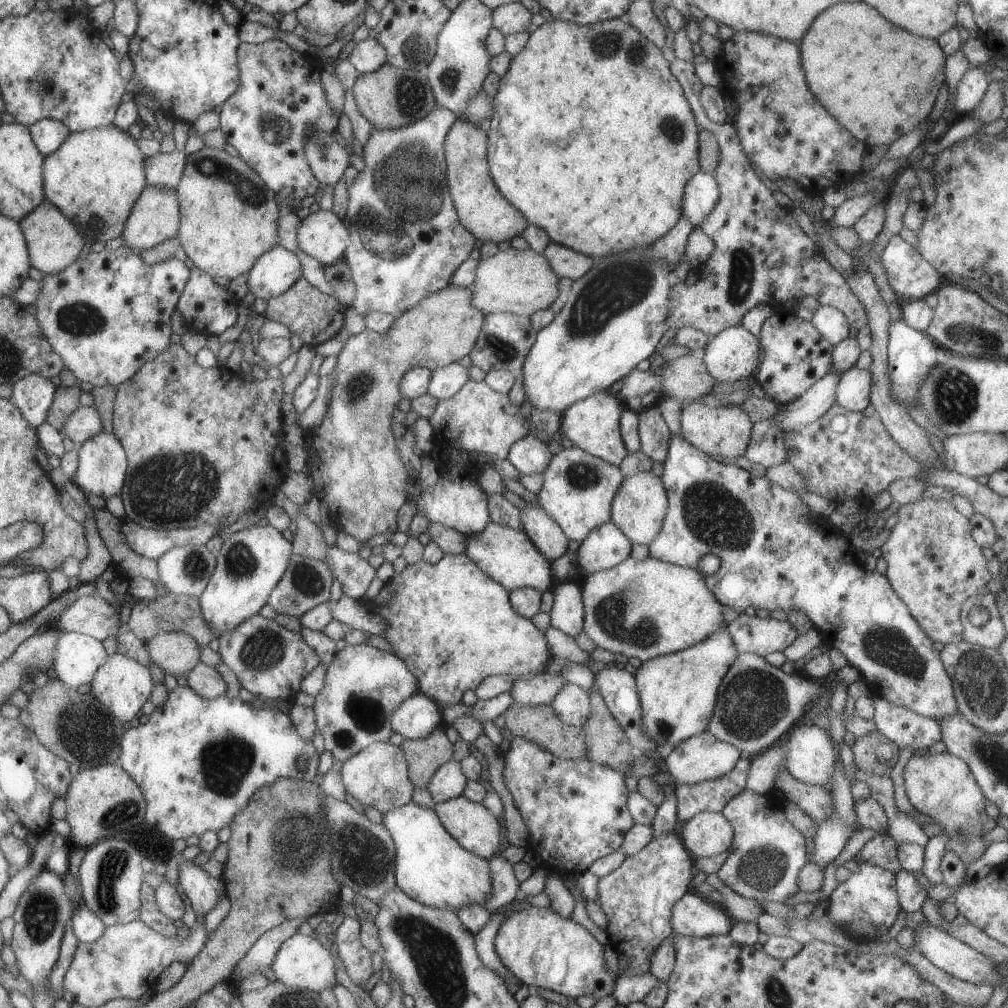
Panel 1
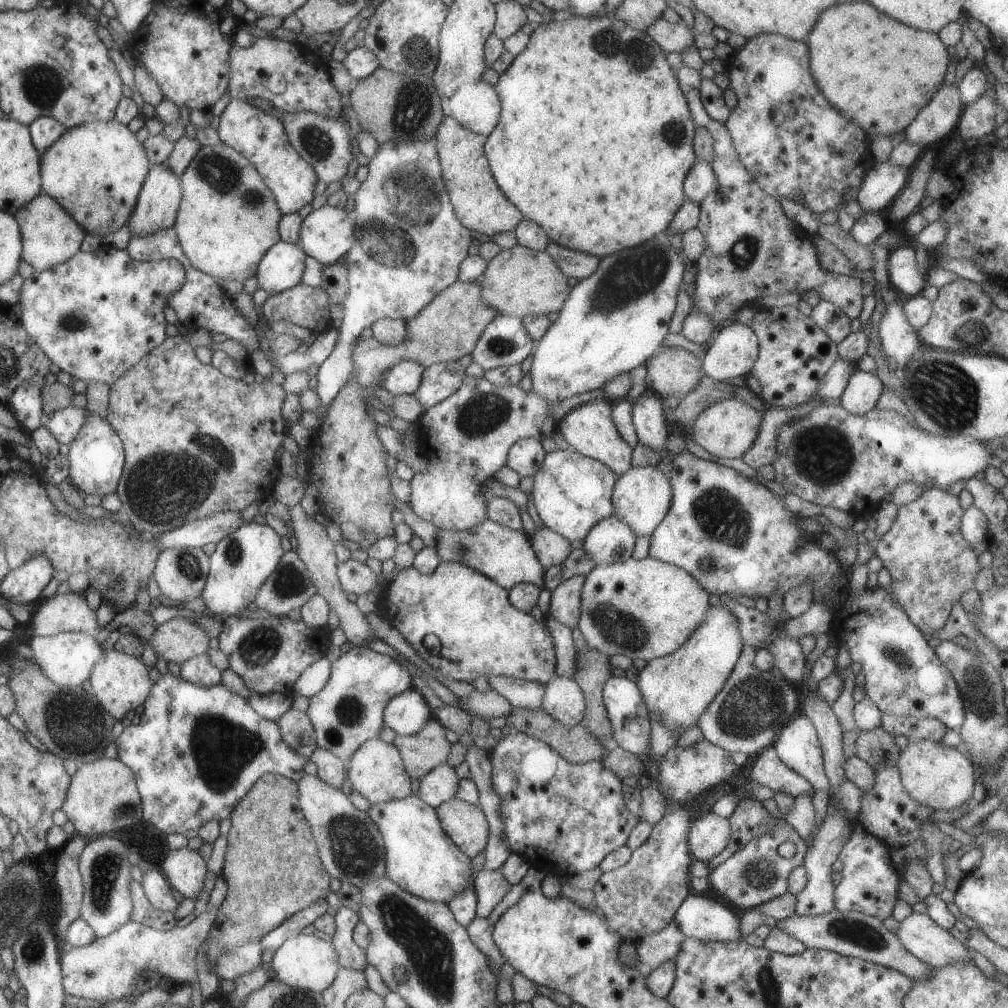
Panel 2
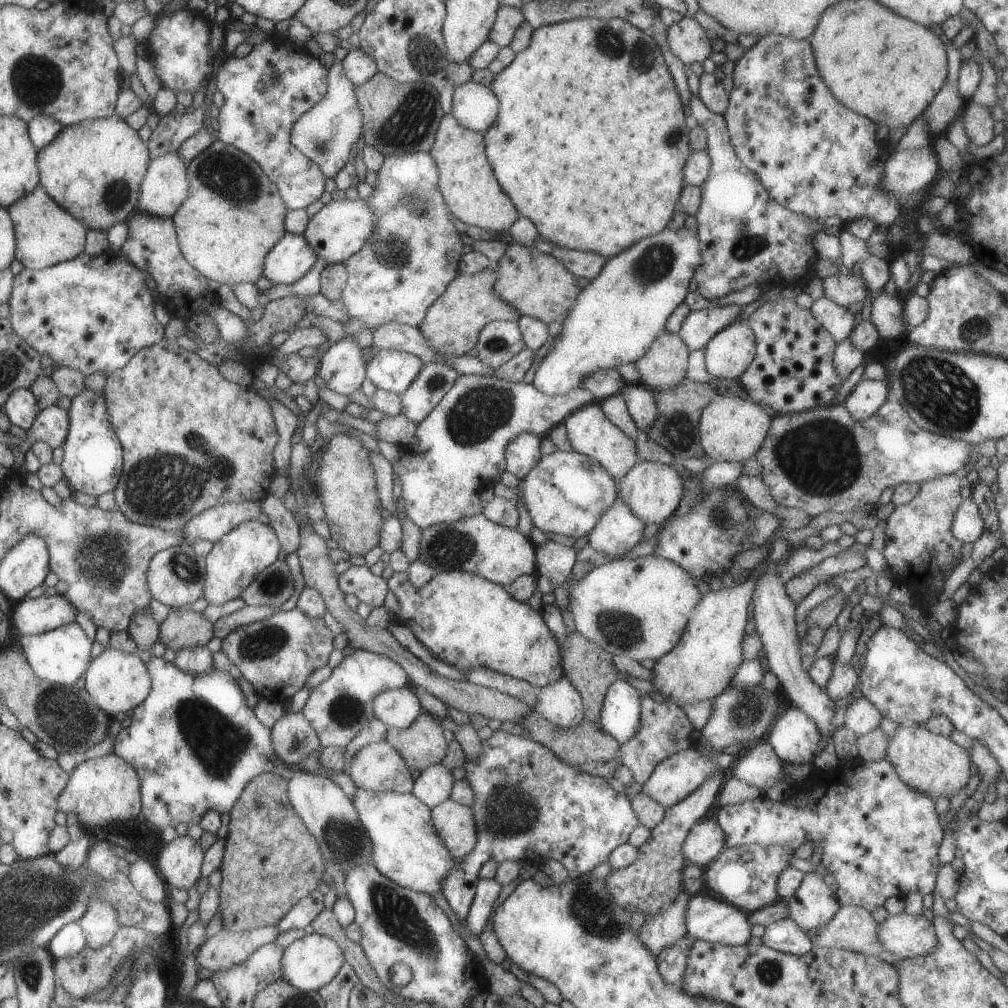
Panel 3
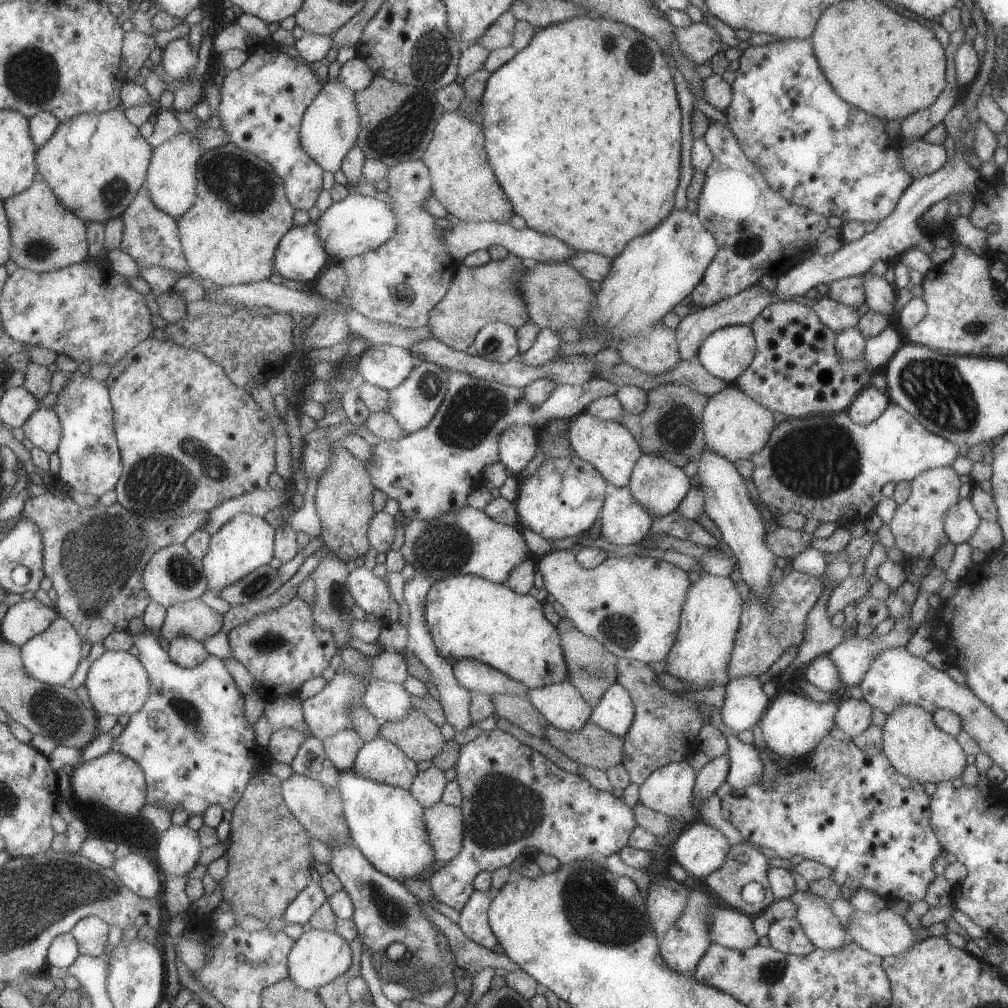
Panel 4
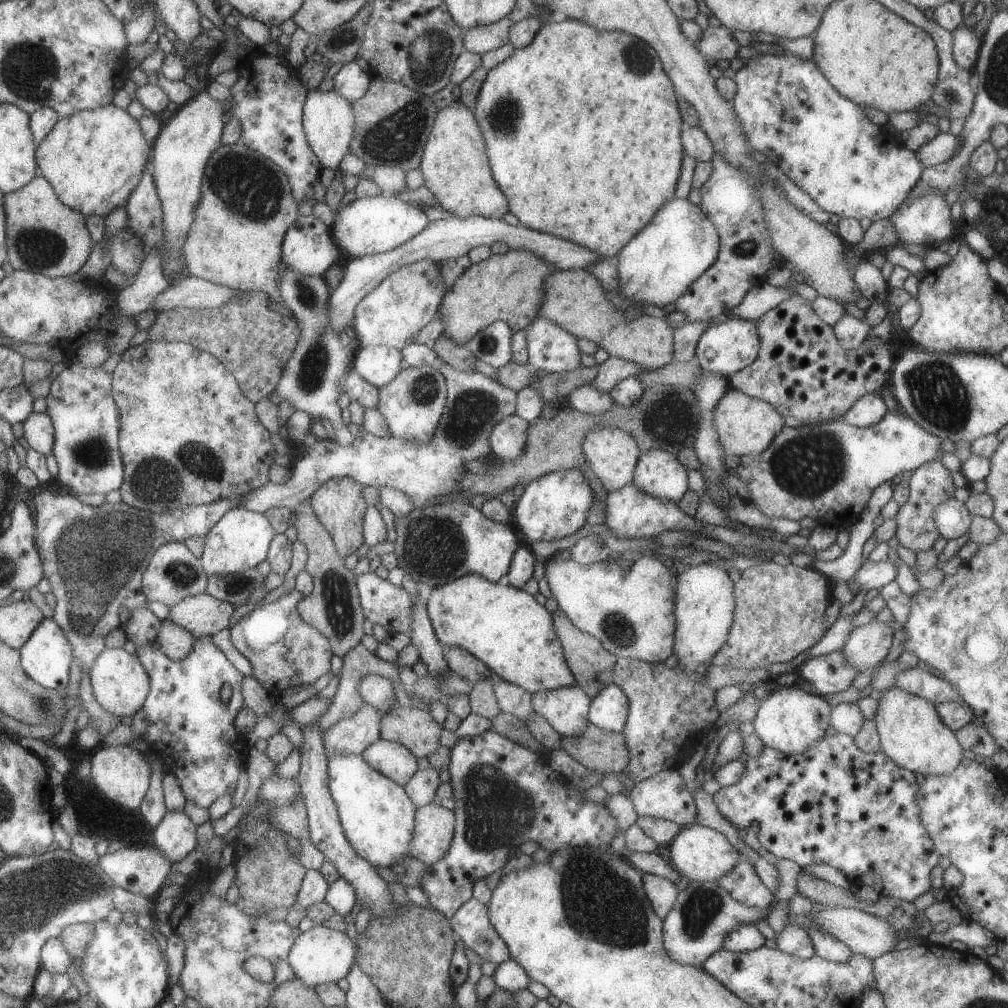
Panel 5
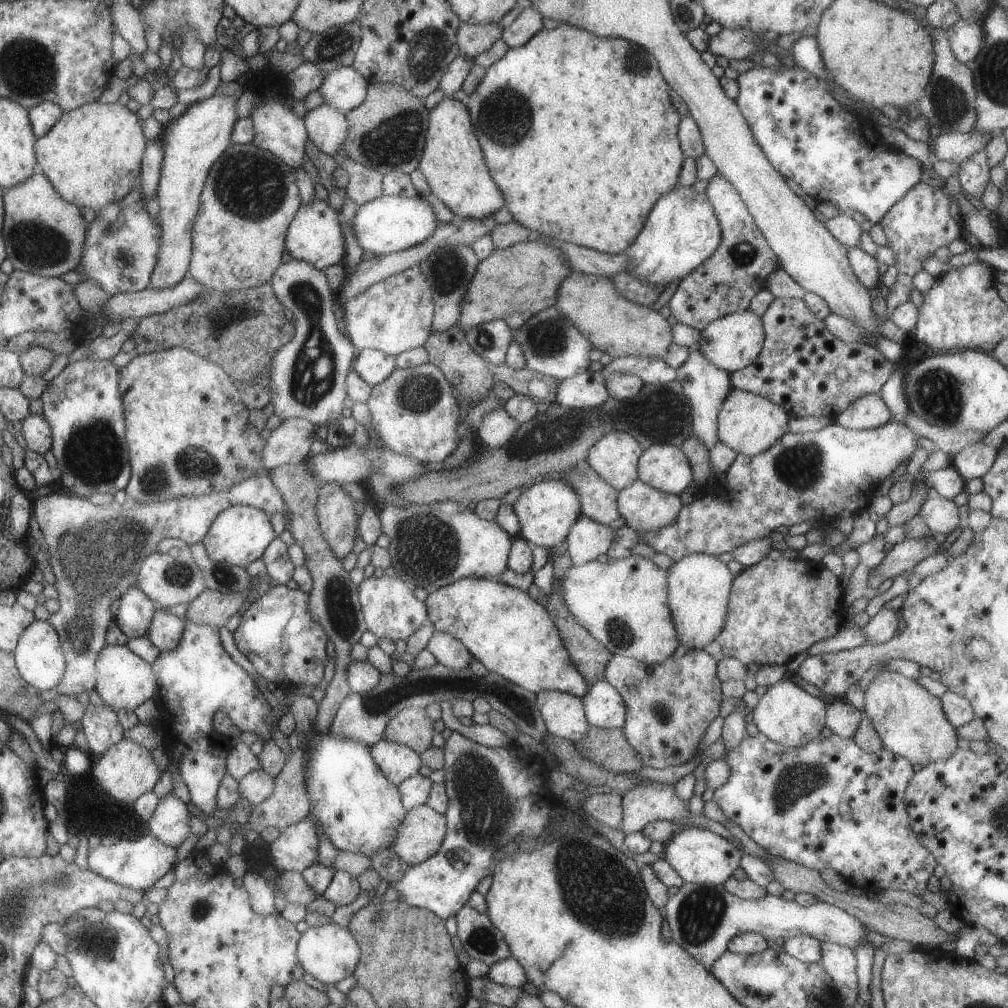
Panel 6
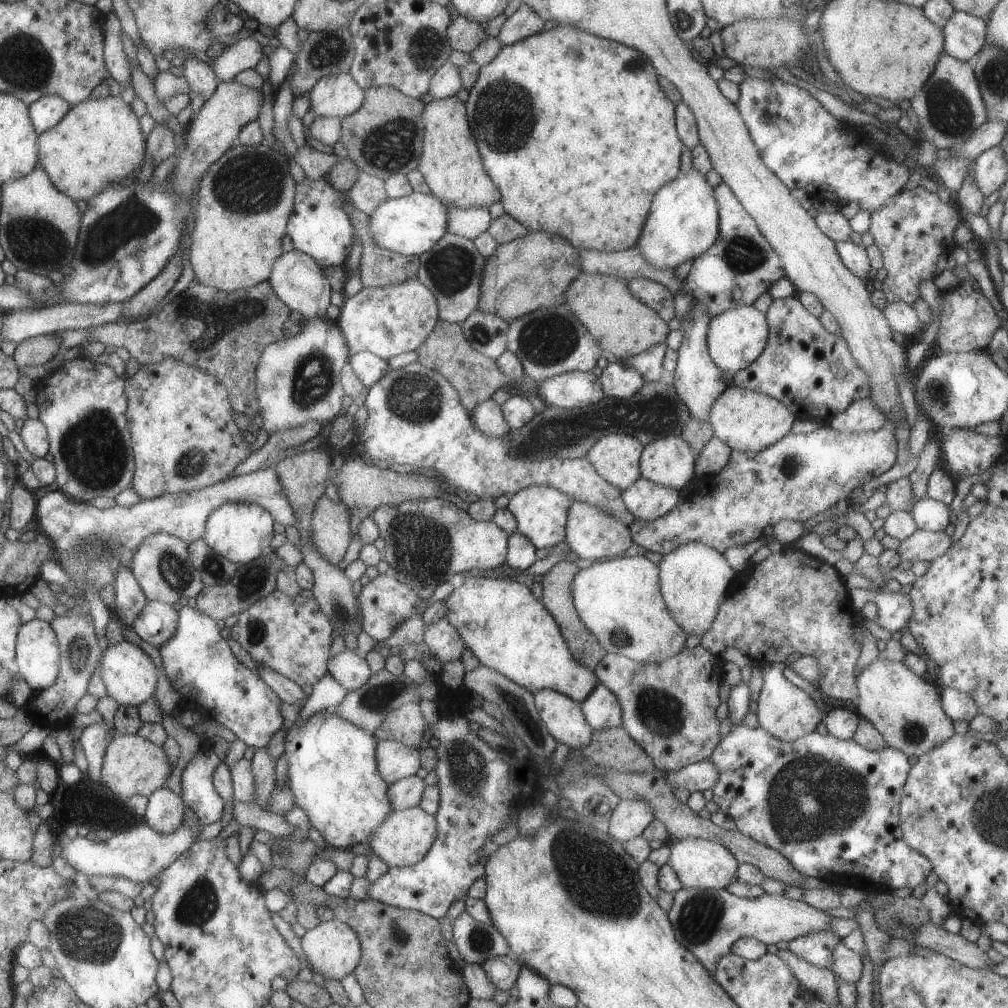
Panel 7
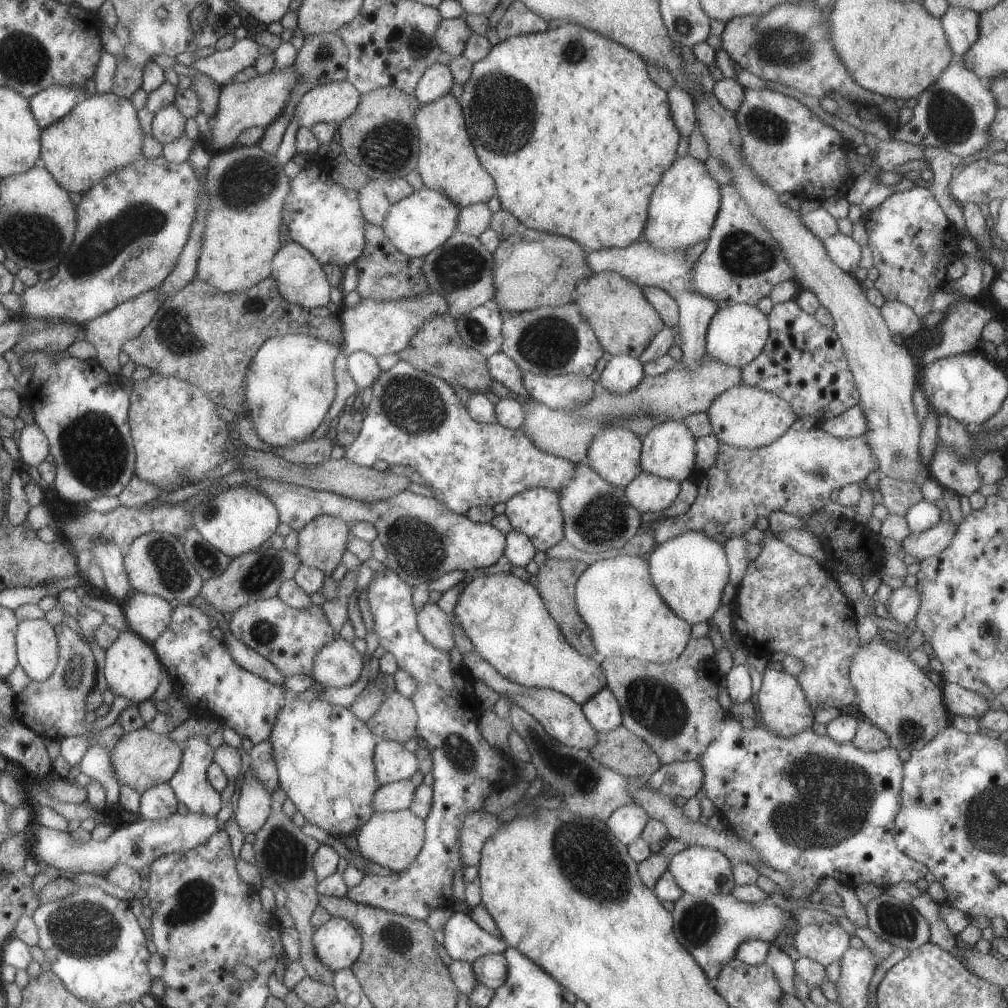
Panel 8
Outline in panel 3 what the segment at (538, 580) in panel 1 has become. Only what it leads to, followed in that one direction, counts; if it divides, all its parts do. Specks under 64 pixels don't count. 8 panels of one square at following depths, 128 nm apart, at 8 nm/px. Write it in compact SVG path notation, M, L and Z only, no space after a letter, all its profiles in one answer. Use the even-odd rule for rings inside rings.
M482 513L463 517L455 523L437 523L420 529L419 554L436 572L458 570L470 572L489 579L506 589L518 576L537 577L534 557L534 543L529 536L522 535L517 529L508 529L490 520Z

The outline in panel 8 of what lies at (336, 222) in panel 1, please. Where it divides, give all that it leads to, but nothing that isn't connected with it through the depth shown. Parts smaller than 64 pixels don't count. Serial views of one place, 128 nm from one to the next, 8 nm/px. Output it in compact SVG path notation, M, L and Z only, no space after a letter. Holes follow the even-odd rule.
M423 187L409 196L389 205L382 229L389 242L405 256L422 258L437 248L456 230L457 215L460 207L437 191Z

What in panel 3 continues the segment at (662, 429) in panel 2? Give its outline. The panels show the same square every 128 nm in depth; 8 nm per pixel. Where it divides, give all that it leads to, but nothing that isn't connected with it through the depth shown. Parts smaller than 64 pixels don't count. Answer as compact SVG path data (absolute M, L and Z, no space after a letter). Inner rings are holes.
M638 382L625 384L621 396L638 430L647 431L651 428L657 414L654 391Z

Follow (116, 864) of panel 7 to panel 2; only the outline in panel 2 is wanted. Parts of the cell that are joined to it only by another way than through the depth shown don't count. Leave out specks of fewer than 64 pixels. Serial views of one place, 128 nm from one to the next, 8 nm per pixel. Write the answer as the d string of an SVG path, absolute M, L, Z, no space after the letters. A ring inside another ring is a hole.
M159 868L145 872L141 880L141 886L145 896L155 908L163 912L175 912L178 903L171 893L172 886L167 882Z

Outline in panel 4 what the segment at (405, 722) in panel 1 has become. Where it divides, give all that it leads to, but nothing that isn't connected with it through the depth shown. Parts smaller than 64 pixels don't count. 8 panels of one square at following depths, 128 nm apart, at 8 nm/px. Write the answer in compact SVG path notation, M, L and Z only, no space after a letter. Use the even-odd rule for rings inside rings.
M372 680L366 686L362 704L379 721L397 722L412 709L412 697L395 682Z

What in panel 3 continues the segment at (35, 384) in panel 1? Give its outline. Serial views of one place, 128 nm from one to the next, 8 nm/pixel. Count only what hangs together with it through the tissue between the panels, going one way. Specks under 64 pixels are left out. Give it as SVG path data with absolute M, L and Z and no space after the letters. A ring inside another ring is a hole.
M16 388L2 404L2 411L10 424L23 430L29 430L40 408L31 389Z

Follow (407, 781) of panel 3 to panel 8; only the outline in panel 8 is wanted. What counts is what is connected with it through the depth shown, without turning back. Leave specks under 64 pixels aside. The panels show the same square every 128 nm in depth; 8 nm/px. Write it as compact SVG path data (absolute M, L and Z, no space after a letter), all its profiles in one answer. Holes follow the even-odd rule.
M378 739L374 746L373 762L380 785L410 779L418 769L417 757L397 741Z

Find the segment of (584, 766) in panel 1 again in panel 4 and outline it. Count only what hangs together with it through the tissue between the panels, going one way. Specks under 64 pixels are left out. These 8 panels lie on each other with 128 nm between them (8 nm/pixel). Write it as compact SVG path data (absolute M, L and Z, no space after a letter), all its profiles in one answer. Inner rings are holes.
M501 729L483 731L475 739L461 745L454 769L455 782L462 794L462 849L427 881L437 902L442 902L457 912L465 906L469 895L474 891L473 881L479 872L492 873L499 867L508 867L523 853L523 848L535 848L539 853L554 856L561 865L574 861L601 864L610 854L617 853L626 845L630 832L636 825L632 809L622 798L595 788L577 772L561 770L546 756L525 746Z

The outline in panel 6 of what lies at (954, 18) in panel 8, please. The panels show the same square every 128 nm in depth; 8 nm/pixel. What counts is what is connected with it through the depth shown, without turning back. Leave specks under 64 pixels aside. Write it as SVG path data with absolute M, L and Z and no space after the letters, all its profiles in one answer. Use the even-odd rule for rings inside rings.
M959 19L946 30L953 56L963 64L972 61L984 41L984 32L976 23Z

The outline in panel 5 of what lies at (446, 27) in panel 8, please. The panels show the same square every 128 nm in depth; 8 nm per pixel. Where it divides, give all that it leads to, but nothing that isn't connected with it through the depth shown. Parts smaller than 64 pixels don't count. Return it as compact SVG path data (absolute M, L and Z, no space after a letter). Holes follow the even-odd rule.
M503 17L491 24L465 29L462 42L464 50L482 55L503 46L508 42L511 25L510 18Z

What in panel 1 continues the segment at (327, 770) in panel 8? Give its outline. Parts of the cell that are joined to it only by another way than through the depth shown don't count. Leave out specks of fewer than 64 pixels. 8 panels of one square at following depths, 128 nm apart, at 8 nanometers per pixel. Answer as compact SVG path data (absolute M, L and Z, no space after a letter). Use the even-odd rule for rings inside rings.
M411 800L399 808L392 808L382 815L382 819L383 826L394 840L394 879L399 890L402 890L411 900L438 909L457 911L472 904L484 906L492 891L487 859L465 850L456 840L453 840L433 809L421 808Z

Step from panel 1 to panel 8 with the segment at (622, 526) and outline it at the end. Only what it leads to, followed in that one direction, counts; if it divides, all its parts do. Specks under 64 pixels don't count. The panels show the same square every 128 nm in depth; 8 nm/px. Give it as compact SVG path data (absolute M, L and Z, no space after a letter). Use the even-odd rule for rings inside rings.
M667 420L664 423L647 429L647 434L641 437L640 470L662 479L680 483L683 479L696 475L694 468L695 439L682 420Z

